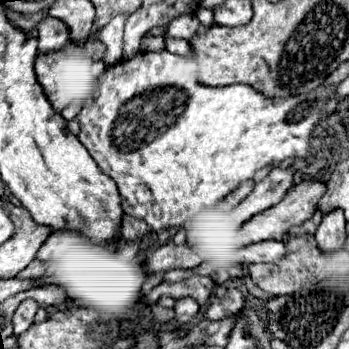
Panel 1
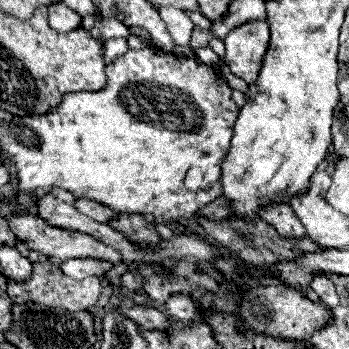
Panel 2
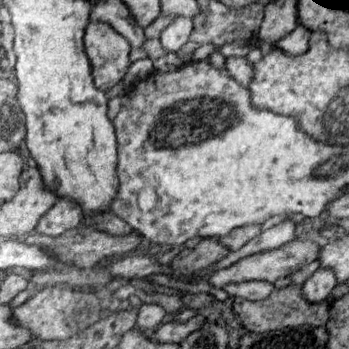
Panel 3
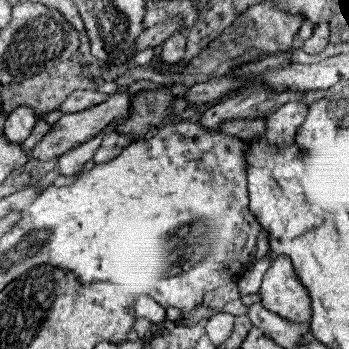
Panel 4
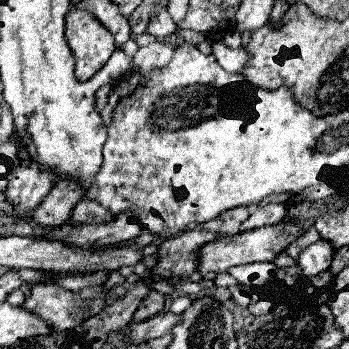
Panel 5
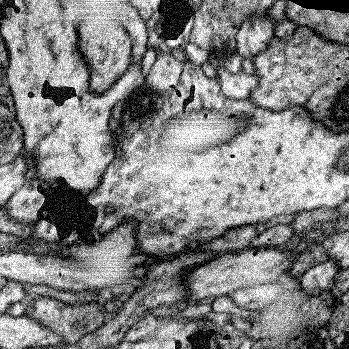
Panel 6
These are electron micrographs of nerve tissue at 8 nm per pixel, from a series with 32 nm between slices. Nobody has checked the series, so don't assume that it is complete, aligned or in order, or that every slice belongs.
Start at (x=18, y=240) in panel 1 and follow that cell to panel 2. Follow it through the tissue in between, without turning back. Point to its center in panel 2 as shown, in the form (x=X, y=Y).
(x=324, y=227)

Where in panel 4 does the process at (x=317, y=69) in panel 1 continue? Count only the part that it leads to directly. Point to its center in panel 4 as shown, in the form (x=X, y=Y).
(x=46, y=315)

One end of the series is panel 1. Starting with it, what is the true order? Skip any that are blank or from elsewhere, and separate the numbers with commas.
1, 2, 3, 4, 5, 6

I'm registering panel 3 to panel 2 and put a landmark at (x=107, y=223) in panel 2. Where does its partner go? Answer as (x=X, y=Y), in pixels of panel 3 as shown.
(x=231, y=248)

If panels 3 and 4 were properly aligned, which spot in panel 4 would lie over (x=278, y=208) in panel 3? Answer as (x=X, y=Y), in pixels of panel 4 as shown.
(x=79, y=185)

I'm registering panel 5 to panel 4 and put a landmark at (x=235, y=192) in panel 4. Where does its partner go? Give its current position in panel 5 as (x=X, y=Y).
(x=117, y=153)

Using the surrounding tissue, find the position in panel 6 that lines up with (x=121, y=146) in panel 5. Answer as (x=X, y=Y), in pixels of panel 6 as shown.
(x=124, y=167)

